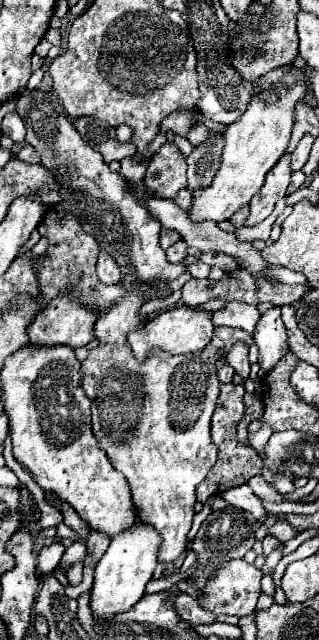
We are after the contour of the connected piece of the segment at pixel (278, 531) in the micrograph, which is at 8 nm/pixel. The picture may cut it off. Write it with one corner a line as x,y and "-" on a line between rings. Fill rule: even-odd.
277,522
271,528
267,528
269,536
275,536
279,542
287,542
289,538
293,538
297,532
291,528
289,522

